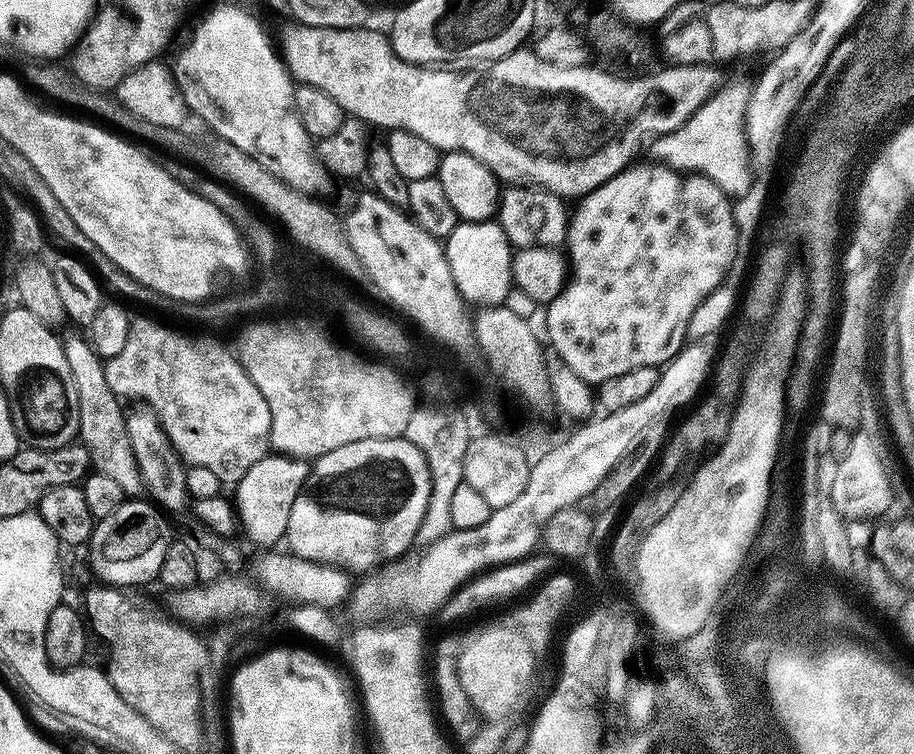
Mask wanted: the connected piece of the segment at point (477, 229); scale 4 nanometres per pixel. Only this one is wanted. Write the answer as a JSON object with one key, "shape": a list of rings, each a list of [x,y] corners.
{"shape":[[[495,219],[490,220],[469,220],[457,223],[456,228],[446,238],[444,252],[448,256],[450,274],[456,283],[456,289],[464,297],[469,305],[475,306],[500,306],[507,301],[509,292],[513,291],[512,283],[512,258],[514,249],[502,226]]]}

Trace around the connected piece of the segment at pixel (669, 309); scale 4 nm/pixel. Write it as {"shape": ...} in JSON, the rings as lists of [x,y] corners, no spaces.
{"shape":[[[644,164],[641,168],[636,167],[625,168],[623,172],[600,185],[595,191],[589,192],[579,203],[581,206],[577,212],[571,215],[566,237],[566,254],[570,259],[574,279],[565,285],[560,296],[546,308],[548,340],[552,343],[551,351],[559,356],[562,362],[566,362],[566,366],[570,366],[570,370],[574,370],[578,378],[582,378],[590,386],[598,386],[610,378],[618,378],[618,374],[626,374],[626,370],[638,370],[638,366],[663,366],[673,356],[678,355],[686,343],[691,315],[694,314],[694,310],[698,309],[699,304],[723,283],[728,267],[731,266],[736,254],[738,225],[732,216],[733,205],[717,184],[699,174],[683,176],[671,167],[670,169],[655,168],[652,164]]]}

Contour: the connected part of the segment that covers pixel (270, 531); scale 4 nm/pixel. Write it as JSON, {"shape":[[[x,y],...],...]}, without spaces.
{"shape":[[[269,454],[263,456],[235,485],[234,504],[238,511],[238,520],[242,530],[256,544],[268,548],[285,539],[288,534],[290,512],[294,502],[304,491],[304,485],[308,482],[310,464],[307,459],[288,456],[285,454]]]}

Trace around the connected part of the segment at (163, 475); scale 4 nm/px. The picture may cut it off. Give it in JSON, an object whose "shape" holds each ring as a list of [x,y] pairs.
{"shape":[[[142,406],[140,410],[132,413],[129,411],[124,424],[137,469],[140,471],[143,491],[165,513],[184,511],[187,513],[190,508],[190,497],[186,490],[186,465],[176,453],[176,447],[170,442],[170,438],[165,434],[159,415],[149,407]]]}

